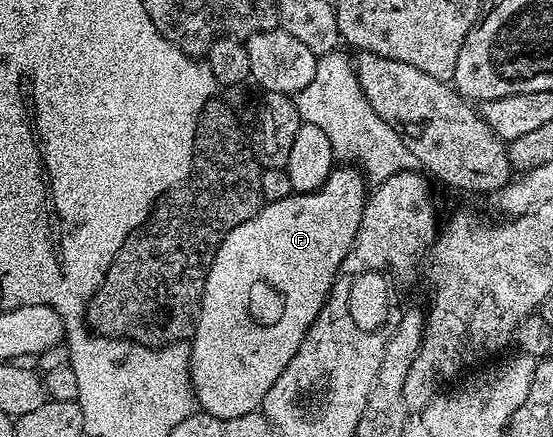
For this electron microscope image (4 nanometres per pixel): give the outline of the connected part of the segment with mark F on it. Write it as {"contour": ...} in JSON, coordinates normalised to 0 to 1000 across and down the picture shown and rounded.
{"contour":[[[613,378],[599,394],[588,423],[575,437],[561,437],[550,446],[528,442],[508,460],[477,462],[463,492],[450,497],[450,506],[429,515],[407,542],[407,551],[400,551],[385,606],[374,627],[367,686],[360,691],[360,728],[353,735],[353,764],[342,778],[345,787],[345,886],[353,895],[353,918],[362,943],[412,959],[414,954],[448,950],[474,934],[479,899],[486,899],[486,890],[494,890],[494,872],[501,872],[501,863],[508,863],[508,854],[515,854],[515,835],[523,835],[523,826],[530,826],[530,808],[537,808],[544,780],[552,780],[552,762],[559,762],[573,716],[580,716],[580,707],[595,680],[599,654],[615,632],[617,606],[646,542],[646,524],[653,515],[653,487],[664,467],[665,444],[667,428],[658,412],[655,391],[640,378]]]}

